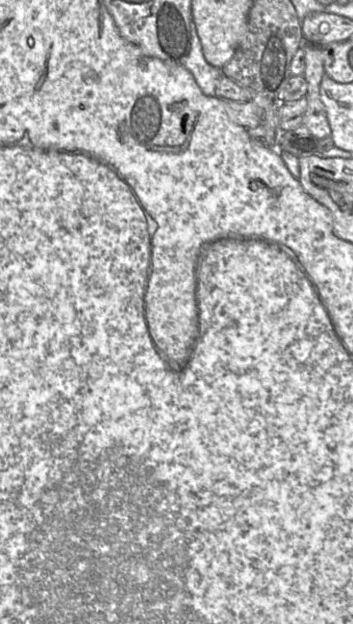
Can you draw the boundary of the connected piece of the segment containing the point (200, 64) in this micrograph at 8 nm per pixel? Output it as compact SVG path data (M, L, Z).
M193 27L192 39L192 51L187 57L184 67L191 72L197 85L205 95L217 97L216 87L220 77L222 76L221 70L205 60L202 46L197 40L195 27Z

